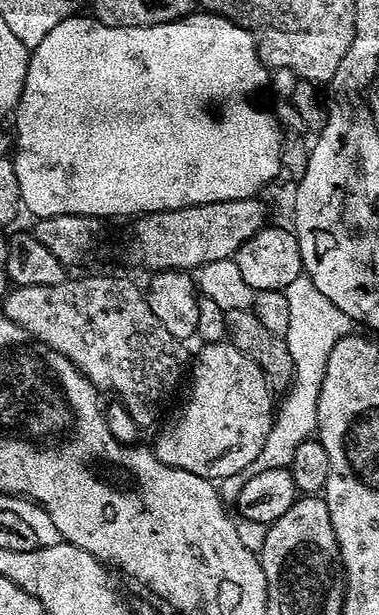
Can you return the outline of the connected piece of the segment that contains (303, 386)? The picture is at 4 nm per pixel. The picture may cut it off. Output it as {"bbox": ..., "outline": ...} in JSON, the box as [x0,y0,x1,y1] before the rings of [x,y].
{"bbox":[266,274,352,454],"outline":[[[305,274],[298,276],[284,291],[288,298],[288,330],[285,337],[288,354],[292,354],[294,363],[294,380],[277,405],[274,425],[272,430],[268,430],[266,448],[270,450],[279,448],[283,454],[289,454],[294,451],[296,446],[300,446],[300,442],[311,439],[318,431],[318,391],[322,385],[322,374],[326,369],[328,354],[338,340],[351,335],[352,322],[340,309],[332,306],[332,302],[328,302],[328,298],[324,298],[324,294],[320,294],[320,290],[316,290],[314,283]]]}

